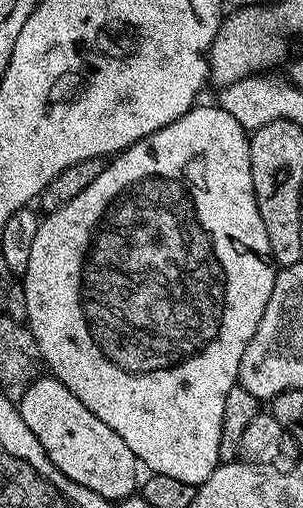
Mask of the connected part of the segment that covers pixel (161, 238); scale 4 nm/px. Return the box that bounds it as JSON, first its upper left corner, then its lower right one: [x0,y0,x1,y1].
[22,105,278,485]

